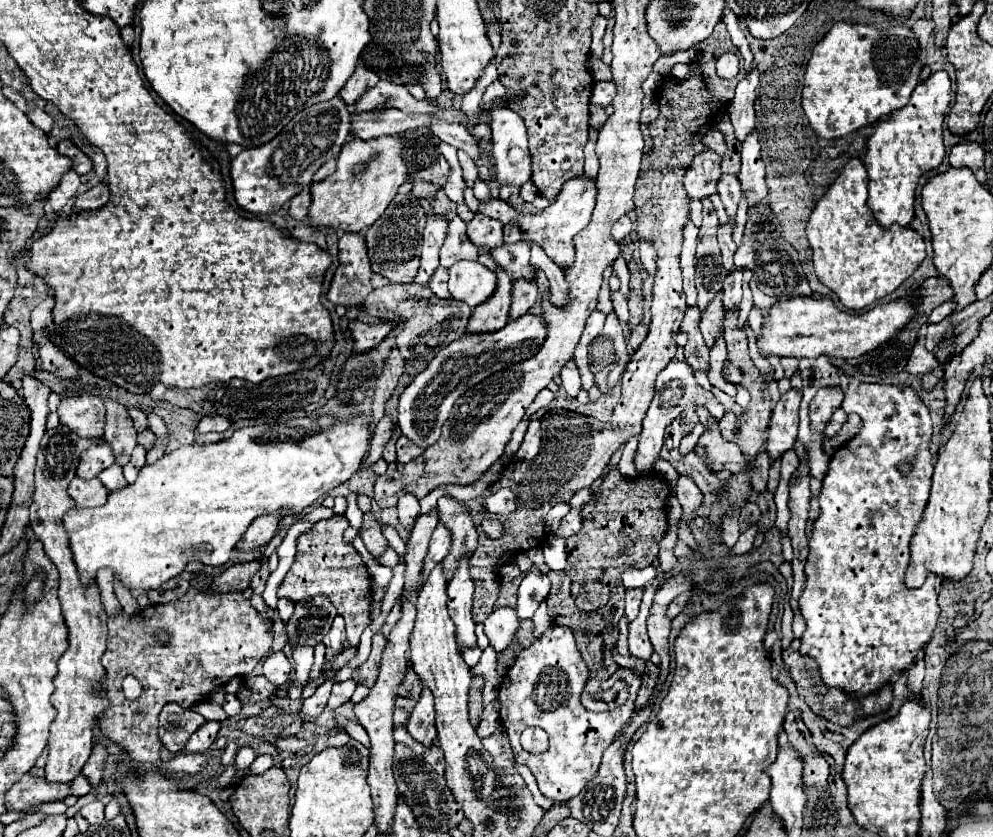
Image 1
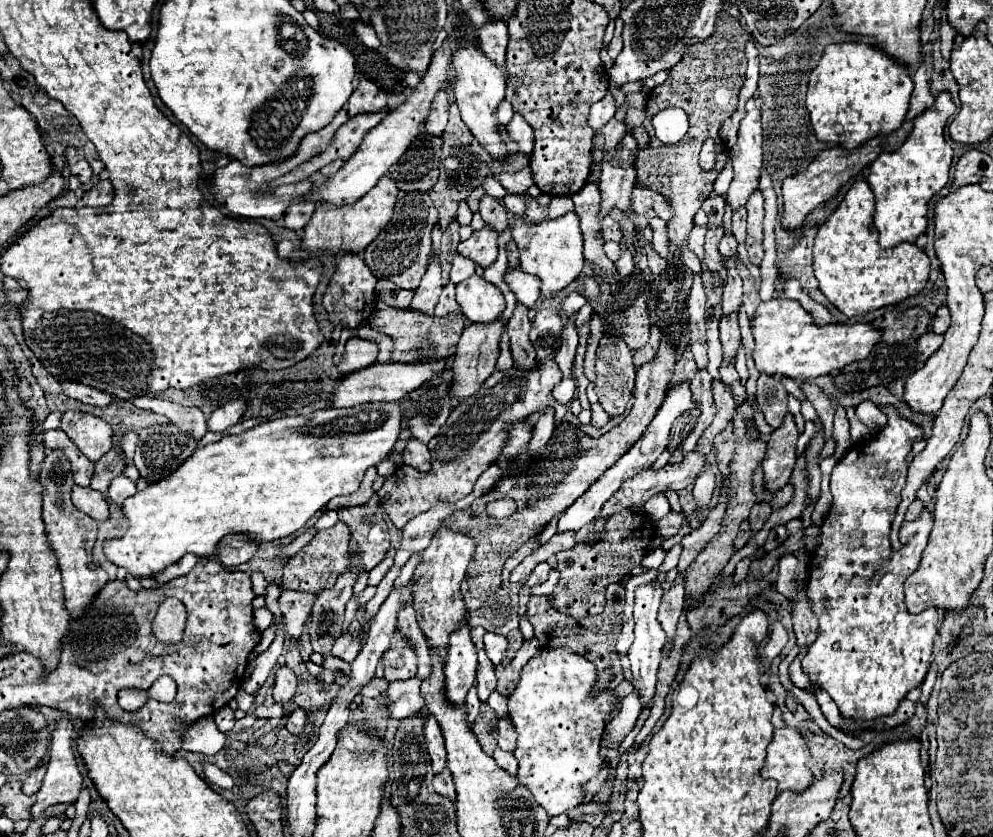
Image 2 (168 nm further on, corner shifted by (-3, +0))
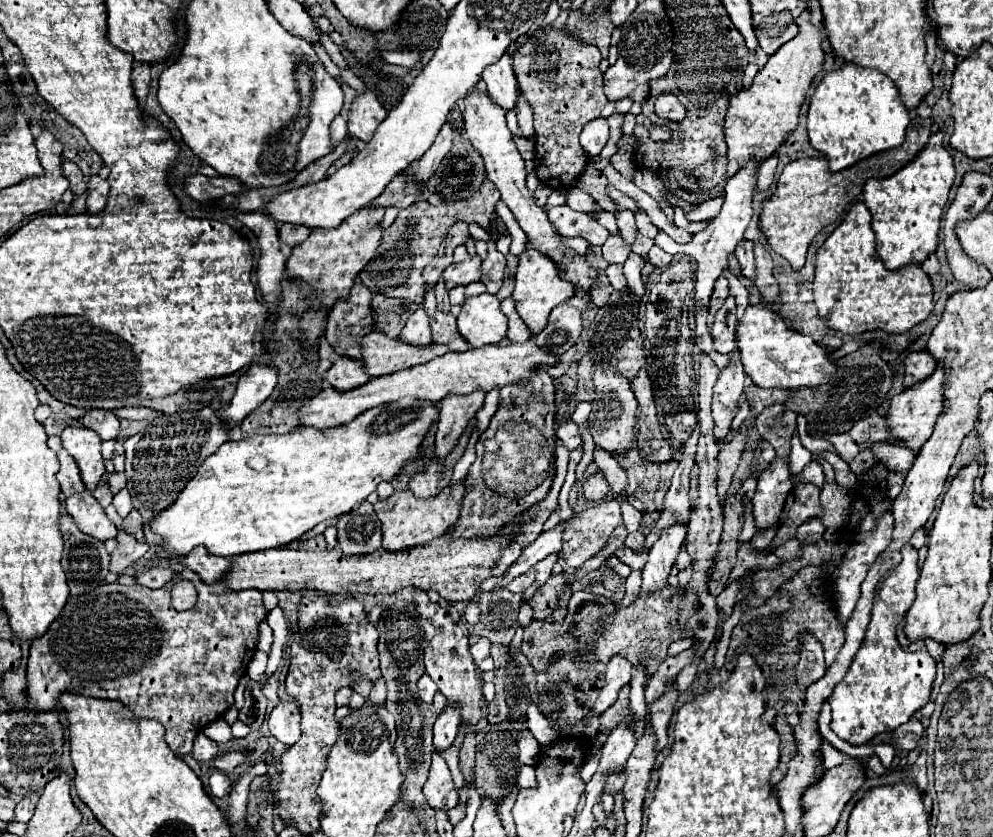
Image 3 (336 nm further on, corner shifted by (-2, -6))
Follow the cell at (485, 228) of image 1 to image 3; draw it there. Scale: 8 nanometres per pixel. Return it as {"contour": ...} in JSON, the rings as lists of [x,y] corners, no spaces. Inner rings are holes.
{"contour":[[[475,254],[463,262],[453,262],[451,266],[447,266],[443,272],[443,280],[445,280],[447,288],[477,282],[481,278],[481,264],[483,264],[483,260],[479,258],[479,254]]]}

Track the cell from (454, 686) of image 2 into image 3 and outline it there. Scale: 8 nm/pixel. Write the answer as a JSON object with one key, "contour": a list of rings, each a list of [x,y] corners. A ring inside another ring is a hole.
{"contour":[[[449,702],[433,726],[433,744],[437,750],[443,752],[453,744],[459,724],[461,724],[461,706],[457,702]]]}

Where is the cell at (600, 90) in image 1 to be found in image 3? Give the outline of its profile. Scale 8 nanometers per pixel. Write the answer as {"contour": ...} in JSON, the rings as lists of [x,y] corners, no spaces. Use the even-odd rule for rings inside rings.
{"contour":[[[593,118],[591,122],[585,124],[583,132],[581,132],[581,146],[587,150],[587,156],[597,156],[601,152],[601,148],[605,146],[609,138],[609,126],[607,126],[607,118]]]}

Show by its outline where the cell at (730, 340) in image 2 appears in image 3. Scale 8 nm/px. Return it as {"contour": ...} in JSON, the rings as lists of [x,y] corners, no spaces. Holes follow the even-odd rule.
{"contour":[[[735,348],[731,354],[729,364],[719,372],[719,380],[713,388],[713,420],[715,420],[715,438],[723,440],[731,428],[731,422],[737,414],[737,400],[743,392],[745,372],[741,364],[741,352]]]}

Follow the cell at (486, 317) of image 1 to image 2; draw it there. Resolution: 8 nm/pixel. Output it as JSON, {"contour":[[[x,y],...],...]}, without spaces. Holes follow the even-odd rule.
{"contour":[[[496,320],[494,324],[470,324],[470,328],[464,328],[462,338],[456,346],[456,358],[452,364],[452,388],[450,388],[450,396],[458,400],[458,404],[462,404],[462,400],[470,398],[474,392],[478,392],[478,388],[482,388],[482,384],[488,380],[488,376],[494,374],[494,364],[498,358],[498,340],[500,334],[504,332],[504,322]]]}

